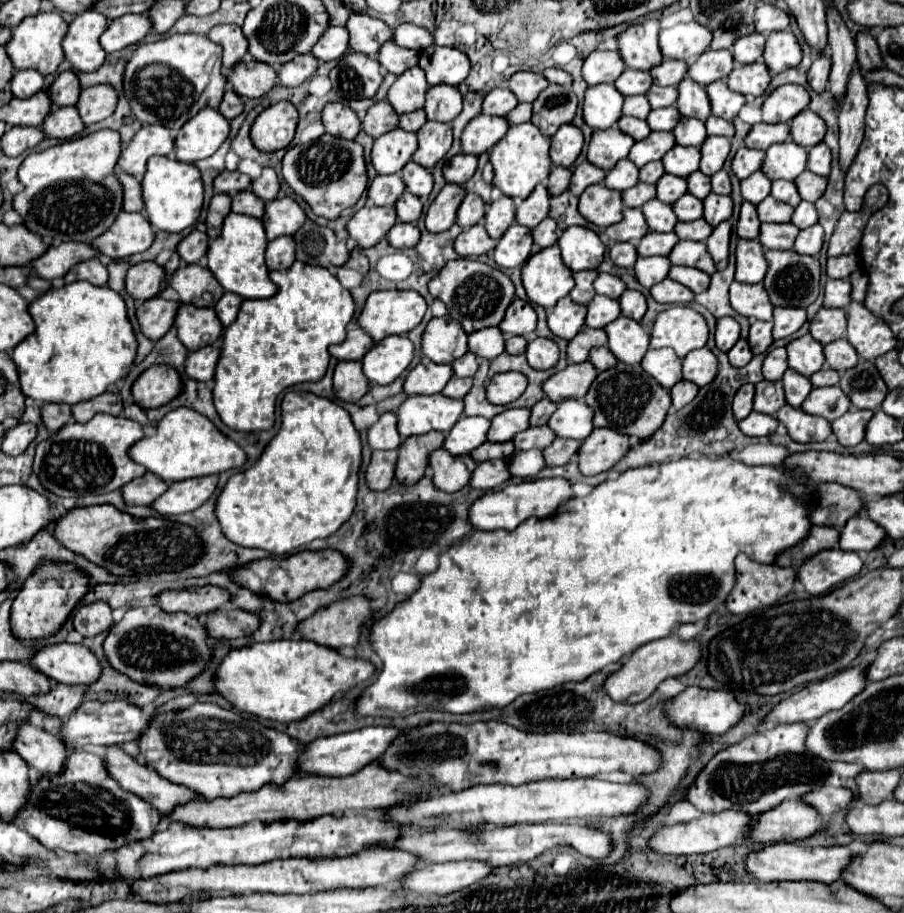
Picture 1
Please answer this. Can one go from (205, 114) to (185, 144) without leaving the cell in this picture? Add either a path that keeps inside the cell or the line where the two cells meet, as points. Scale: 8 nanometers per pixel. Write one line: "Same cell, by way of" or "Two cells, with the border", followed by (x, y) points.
Same cell, by way of (202, 138)

